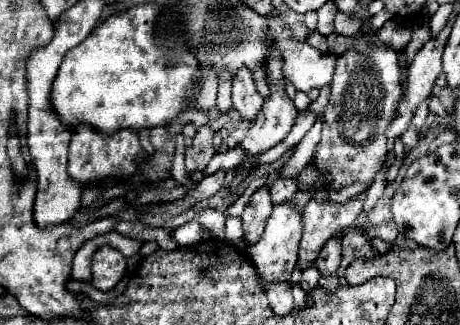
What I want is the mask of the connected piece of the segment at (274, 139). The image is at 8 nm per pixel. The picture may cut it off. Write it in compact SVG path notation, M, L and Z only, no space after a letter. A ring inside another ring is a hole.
M271 51L271 53L269 53L267 85L269 85L269 97L265 99L261 111L257 113L249 135L241 141L243 149L245 149L249 155L257 155L257 153L267 151L267 149L271 149L273 145L281 143L281 141L289 135L289 131L291 131L291 127L295 125L295 119L297 119L297 109L295 109L293 101L291 101L291 99L287 97L287 93L285 93L285 77L281 75L281 59L277 59L277 51Z

